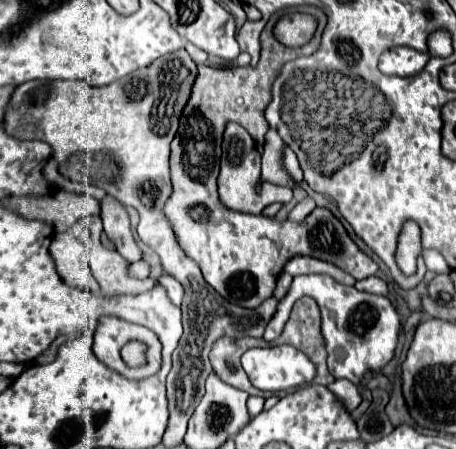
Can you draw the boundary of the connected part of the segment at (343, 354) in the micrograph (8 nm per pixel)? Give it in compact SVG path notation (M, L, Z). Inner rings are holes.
M303 275L293 279L289 293L281 299L277 313L273 315L273 319L265 329L263 335L265 339L275 339L281 335L293 303L303 295L309 295L319 303L321 331L329 353L327 367L335 379L341 377L341 379L349 379L351 383L359 383L363 379L363 369L381 371L381 367L385 367L393 359L399 341L399 327L401 327L401 319L393 303L383 295L371 295L365 291L357 291L355 287L341 285L327 275Z

